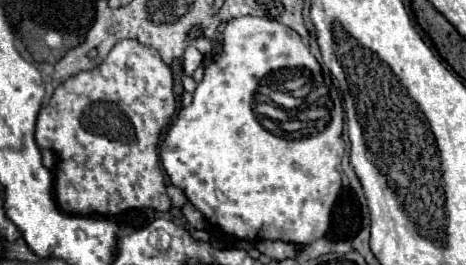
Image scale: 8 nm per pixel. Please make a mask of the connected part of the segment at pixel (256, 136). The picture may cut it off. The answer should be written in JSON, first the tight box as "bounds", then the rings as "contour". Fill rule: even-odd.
{"bounds":[160,16,342,244],"contour":[[[254,16],[234,18],[226,24],[222,36],[222,52],[212,58],[210,66],[206,66],[192,104],[176,114],[176,120],[172,120],[164,140],[160,142],[161,166],[170,176],[170,182],[184,192],[196,210],[202,212],[204,220],[218,226],[224,234],[242,240],[266,238],[292,244],[316,242],[326,234],[330,212],[342,192],[342,102],[320,100],[320,104],[310,104],[308,112],[302,110],[294,114],[292,120],[300,120],[296,128],[284,130],[282,136],[270,134],[260,124],[252,104],[260,80],[276,68],[308,68],[312,74],[318,74],[320,64],[294,30],[276,20]]]}

